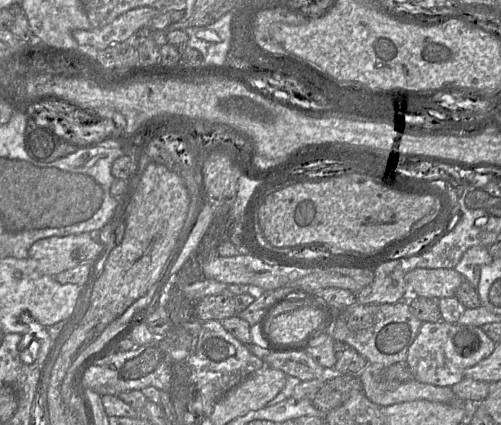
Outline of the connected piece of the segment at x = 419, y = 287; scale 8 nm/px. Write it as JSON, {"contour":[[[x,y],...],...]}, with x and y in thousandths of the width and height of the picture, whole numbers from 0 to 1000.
{"contour":[[[830,631],[808,647],[816,692],[862,706],[904,699],[928,661],[908,631]]]}

